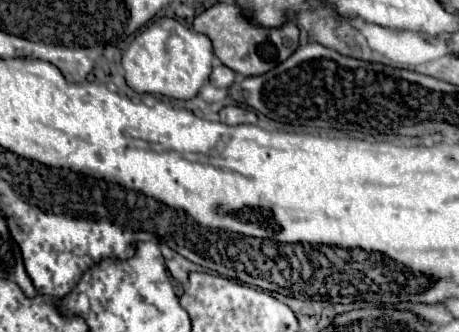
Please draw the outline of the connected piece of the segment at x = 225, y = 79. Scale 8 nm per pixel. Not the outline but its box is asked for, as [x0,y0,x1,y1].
[210,66,236,88]

